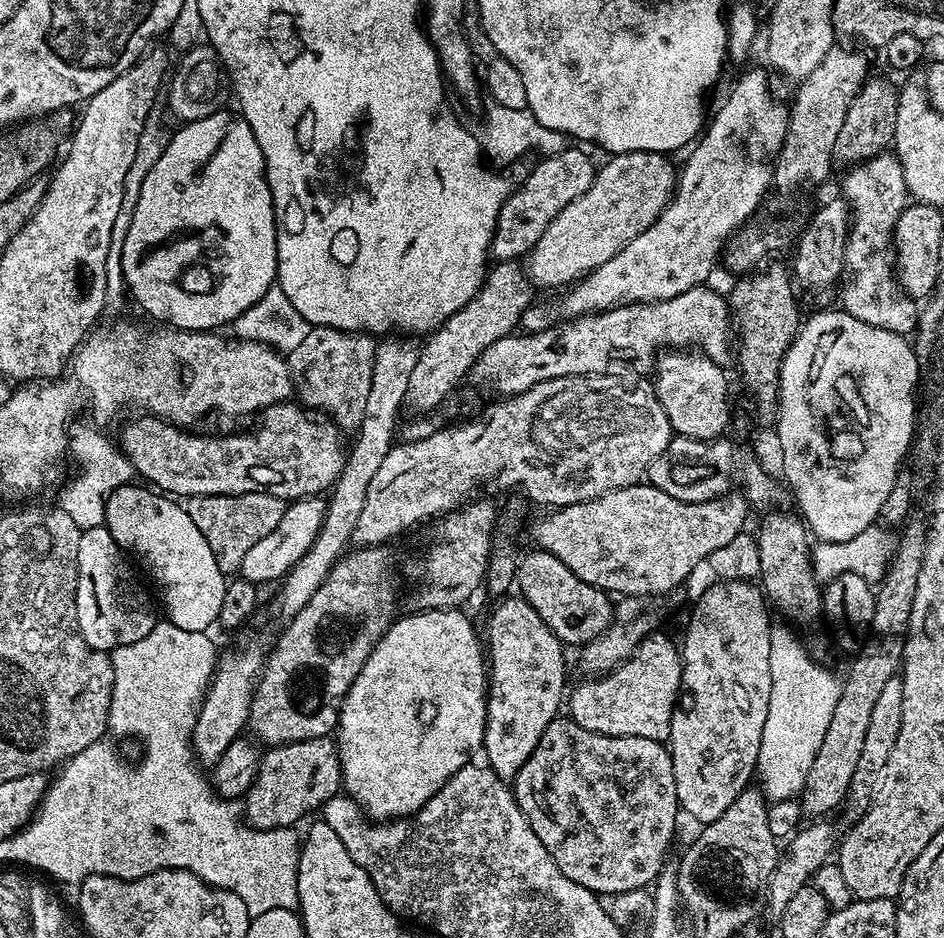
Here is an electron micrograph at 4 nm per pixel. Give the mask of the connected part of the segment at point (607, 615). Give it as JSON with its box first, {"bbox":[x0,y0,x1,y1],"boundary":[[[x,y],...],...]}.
{"bbox":[515,550,614,646],"boundary":[[[535,550],[528,557],[519,561],[516,569],[515,587],[534,610],[538,610],[538,618],[550,626],[550,630],[560,640],[561,644],[583,646],[612,625],[614,615],[614,600],[609,593],[601,588],[590,586],[590,582],[582,582],[578,574],[570,570],[558,558],[549,552]]]}

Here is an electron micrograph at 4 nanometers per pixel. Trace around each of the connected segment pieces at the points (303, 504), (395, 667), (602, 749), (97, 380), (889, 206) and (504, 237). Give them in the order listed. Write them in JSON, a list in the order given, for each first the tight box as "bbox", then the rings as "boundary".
[{"bbox":[239,496,326,586],"boundary":[[[305,496],[302,500],[293,500],[285,507],[282,514],[282,522],[266,534],[246,553],[242,558],[242,566],[239,575],[245,580],[253,580],[257,586],[265,586],[271,580],[283,581],[289,570],[310,550],[314,538],[318,538],[320,527],[324,525],[324,510],[326,504],[320,496]]]},{"bbox":[334,608,489,822],"boundary":[[[429,608],[416,610],[413,616],[401,615],[388,628],[388,633],[374,646],[370,658],[366,658],[366,666],[354,678],[350,690],[340,707],[340,722],[334,733],[337,748],[340,750],[340,774],[342,788],[351,796],[364,813],[376,822],[399,820],[405,816],[413,816],[458,770],[462,770],[473,759],[475,752],[481,751],[484,742],[484,731],[488,721],[488,685],[489,673],[486,671],[486,652],[482,640],[476,637],[476,628],[463,616],[460,608]]]},{"bbox":[514,718,681,894],"boundary":[[[557,718],[546,726],[534,754],[514,781],[514,795],[530,822],[538,842],[554,858],[558,870],[578,886],[597,894],[647,889],[661,872],[676,832],[676,812],[681,811],[674,786],[671,751],[650,738],[622,738],[594,734],[570,718]]]},{"bbox":[70,320,294,426],"boundary":[[[120,320],[117,324],[110,325],[109,328],[100,326],[89,332],[87,340],[77,348],[76,355],[70,361],[72,380],[92,399],[92,412],[98,419],[108,420],[115,412],[120,412],[123,408],[128,408],[133,404],[134,407],[140,408],[136,410],[143,410],[145,413],[159,416],[161,420],[166,420],[170,424],[192,426],[195,420],[200,420],[203,416],[210,415],[211,412],[221,412],[224,416],[248,416],[251,412],[259,414],[270,406],[283,404],[293,399],[294,385],[292,372],[288,369],[287,359],[268,344],[259,344],[253,340],[242,340],[239,338],[227,340],[226,337],[220,336],[224,334],[217,334],[215,331],[186,332],[171,326],[160,326],[157,329],[157,332],[143,332],[138,325],[131,324],[128,320]]]},{"bbox":[840,150,918,337],"boundary":[[[885,150],[845,172],[844,196],[850,209],[850,227],[844,251],[844,289],[840,292],[843,311],[858,318],[858,322],[907,337],[915,333],[918,304],[901,289],[894,275],[896,223],[910,200],[900,160]]]},{"bbox":[490,147,597,261],"boundary":[[[572,147],[576,148],[556,152],[553,156],[546,157],[540,165],[537,163],[529,177],[509,191],[496,219],[496,229],[492,235],[490,252],[497,261],[520,260],[527,257],[538,238],[542,238],[546,226],[550,226],[550,222],[558,218],[560,211],[570,206],[574,198],[590,190],[590,182],[594,182],[596,177],[597,165],[592,164],[591,158],[583,152],[583,147]]]}]

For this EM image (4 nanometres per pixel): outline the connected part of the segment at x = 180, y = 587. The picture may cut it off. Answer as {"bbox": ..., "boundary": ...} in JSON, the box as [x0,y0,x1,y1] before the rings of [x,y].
{"bbox":[104,482,228,632],"boundary":[[[136,482],[123,484],[108,495],[104,502],[104,524],[114,542],[125,553],[136,555],[160,583],[170,623],[182,630],[208,632],[211,624],[220,619],[222,600],[228,589],[226,574],[218,570],[206,538],[202,538],[202,530],[194,526],[194,518],[186,514],[183,503],[159,490],[138,485]]]}

